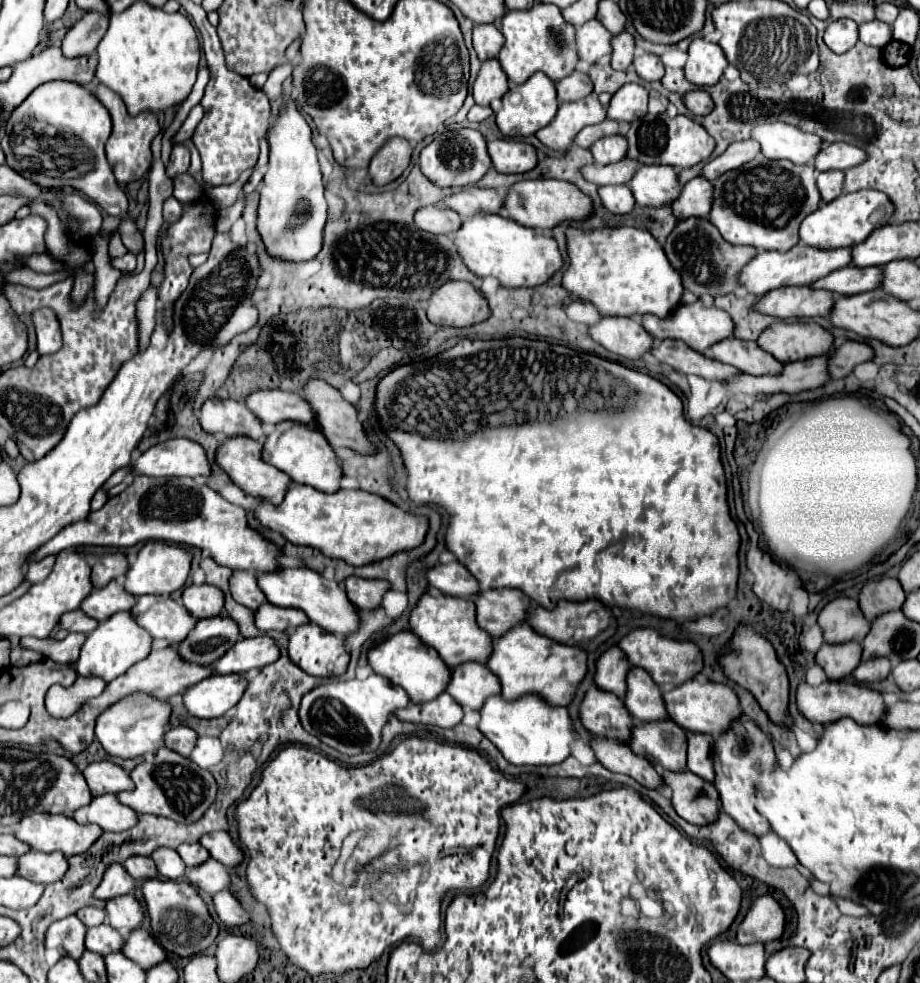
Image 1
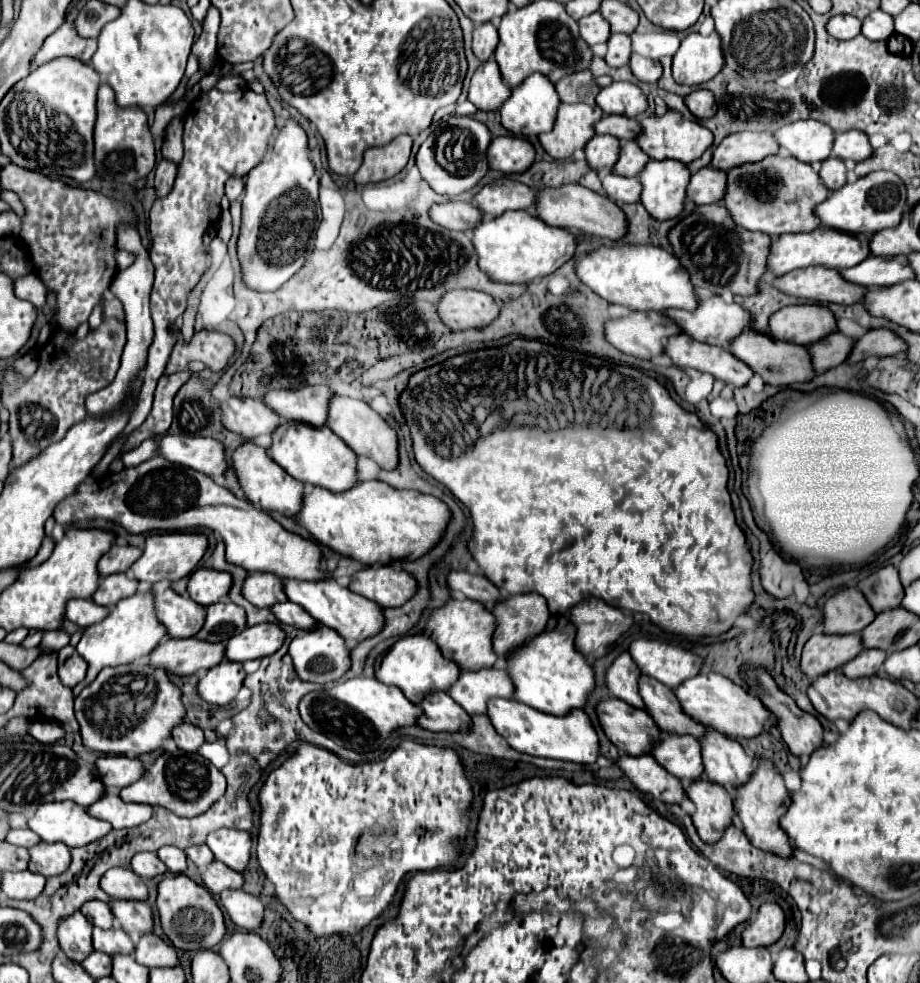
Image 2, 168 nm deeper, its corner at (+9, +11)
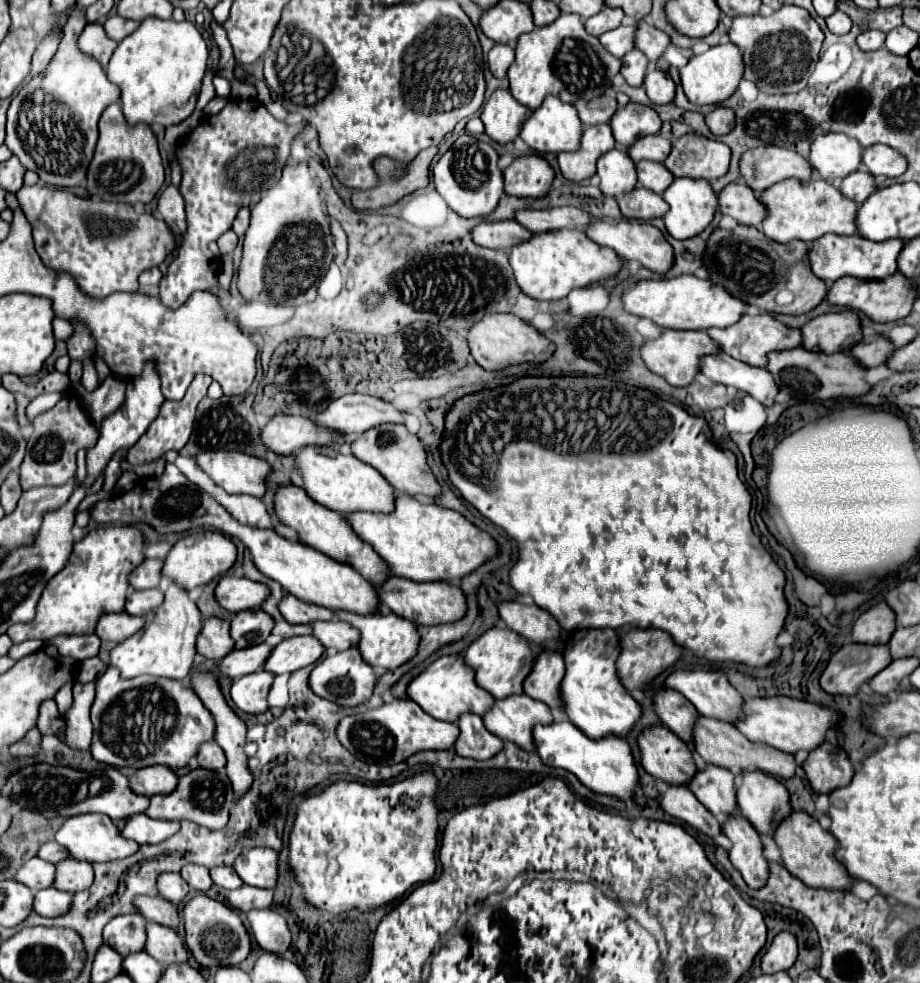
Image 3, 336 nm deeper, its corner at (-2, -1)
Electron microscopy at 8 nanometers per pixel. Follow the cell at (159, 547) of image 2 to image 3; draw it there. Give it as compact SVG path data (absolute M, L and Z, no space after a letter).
M200 531L200 533L188 535L174 543L174 547L170 549L170 553L164 559L162 577L166 577L172 583L180 585L182 589L190 591L198 585L210 583L218 575L224 575L234 565L234 561L236 561L236 547L228 537L224 537L218 531Z

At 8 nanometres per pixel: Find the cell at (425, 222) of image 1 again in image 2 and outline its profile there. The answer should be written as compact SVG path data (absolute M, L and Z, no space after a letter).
M461 201L433 205L431 209L431 219L451 231L471 231L483 221L483 217L485 215L479 211L479 207Z

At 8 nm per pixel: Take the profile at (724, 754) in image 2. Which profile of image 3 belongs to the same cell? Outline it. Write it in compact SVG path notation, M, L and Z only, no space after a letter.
M742 771L740 785L736 787L740 813L752 821L758 833L768 833L790 813L790 795L780 779L764 771Z

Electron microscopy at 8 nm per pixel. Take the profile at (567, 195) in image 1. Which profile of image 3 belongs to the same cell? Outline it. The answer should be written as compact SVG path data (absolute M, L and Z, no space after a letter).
M598 219L598 221L592 221L584 231L598 245L606 245L606 247L614 249L622 259L626 259L626 261L634 259L654 273L666 273L674 261L674 253L672 253L670 243L650 223L638 223L638 221L626 221L626 219L622 219L618 223L608 223L604 219Z

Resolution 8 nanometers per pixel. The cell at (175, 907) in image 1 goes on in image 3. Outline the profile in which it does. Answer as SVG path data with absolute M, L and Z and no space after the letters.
M196 893L192 899L184 903L182 909L184 929L186 929L186 947L192 957L202 967L224 967L224 965L238 965L250 953L250 937L238 913L234 913L224 903L210 899L206 893Z

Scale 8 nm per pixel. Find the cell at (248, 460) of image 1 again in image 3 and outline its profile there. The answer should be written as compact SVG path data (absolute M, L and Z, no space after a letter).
M280 485L274 495L274 511L276 511L276 517L284 525L292 527L300 535L302 543L314 547L316 551L320 551L324 555L330 555L332 559L336 559L340 563L352 565L358 573L362 573L364 579L368 579L368 581L376 579L376 583L380 585L390 577L390 571L388 571L386 563L380 559L380 555L368 543L358 539L358 535L350 529L346 519L340 513L336 513L324 505L318 505L314 499L310 499L304 493L304 489L300 489L296 485Z

